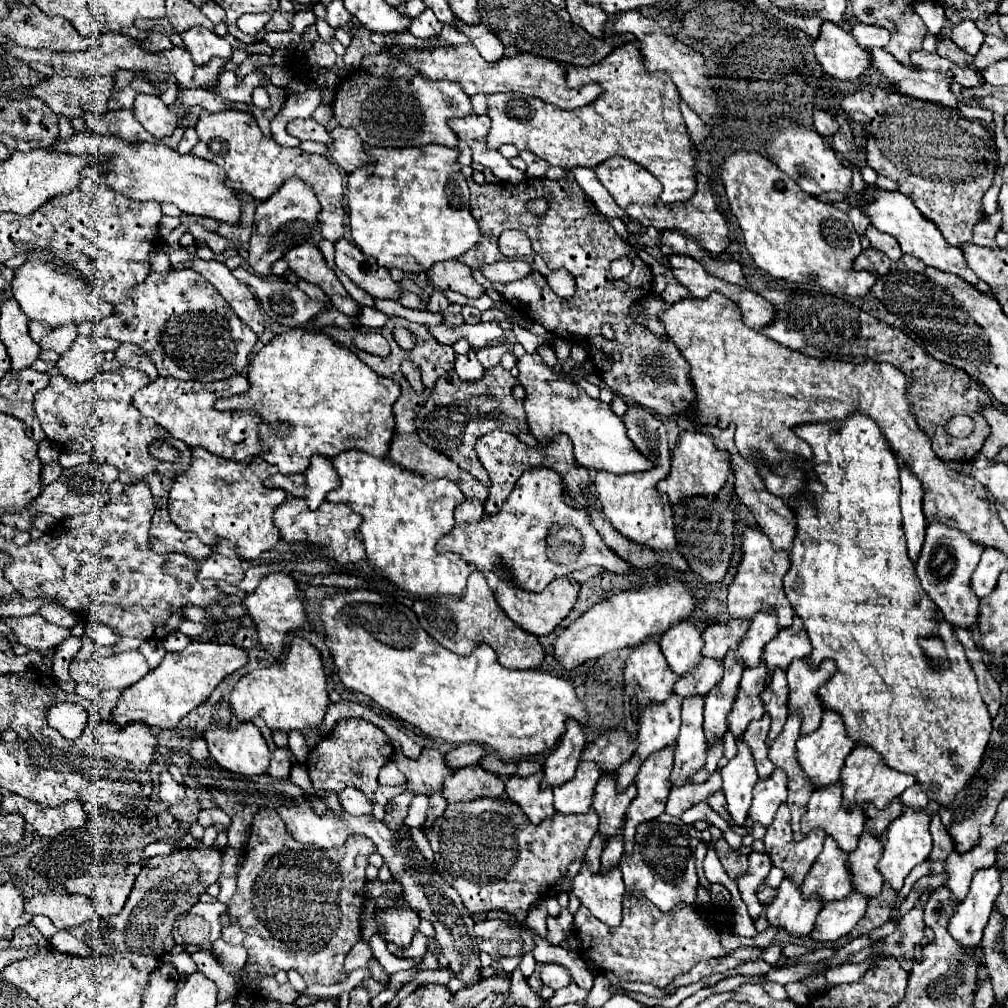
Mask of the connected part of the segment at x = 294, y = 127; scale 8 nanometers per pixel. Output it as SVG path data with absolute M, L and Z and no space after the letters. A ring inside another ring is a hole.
M312 118L308 120L290 120L288 126L286 126L286 132L290 136L296 136L300 140L316 140L316 142L330 142L330 136L328 136L328 130L320 124L316 124Z

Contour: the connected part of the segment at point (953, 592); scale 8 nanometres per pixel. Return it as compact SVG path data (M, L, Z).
M928 524L926 528L926 540L924 540L920 558L916 562L918 578L924 590L928 592L928 596L942 610L944 620L950 622L952 626L968 628L978 618L980 600L974 596L970 588L970 576L980 562L982 552L984 552L984 546L968 540L966 532L948 528L946 524Z

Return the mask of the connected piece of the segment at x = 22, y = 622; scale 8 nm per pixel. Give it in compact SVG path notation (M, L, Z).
M30 614L30 616L20 616L20 618L12 616L12 618L4 618L2 622L8 628L12 628L18 644L36 652L50 650L70 636L70 628L52 624L40 614Z

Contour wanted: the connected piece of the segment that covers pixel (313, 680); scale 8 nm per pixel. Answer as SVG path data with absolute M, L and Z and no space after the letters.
M300 636L292 638L290 650L280 664L272 664L268 668L260 668L252 674L246 674L244 678L238 680L230 696L230 708L240 722L252 720L254 716L262 716L270 730L282 730L282 732L300 730L306 736L310 748L316 744L312 736L312 732L316 730L308 728L318 726L322 722L328 702L330 700L326 694L326 674L322 654L306 638Z

